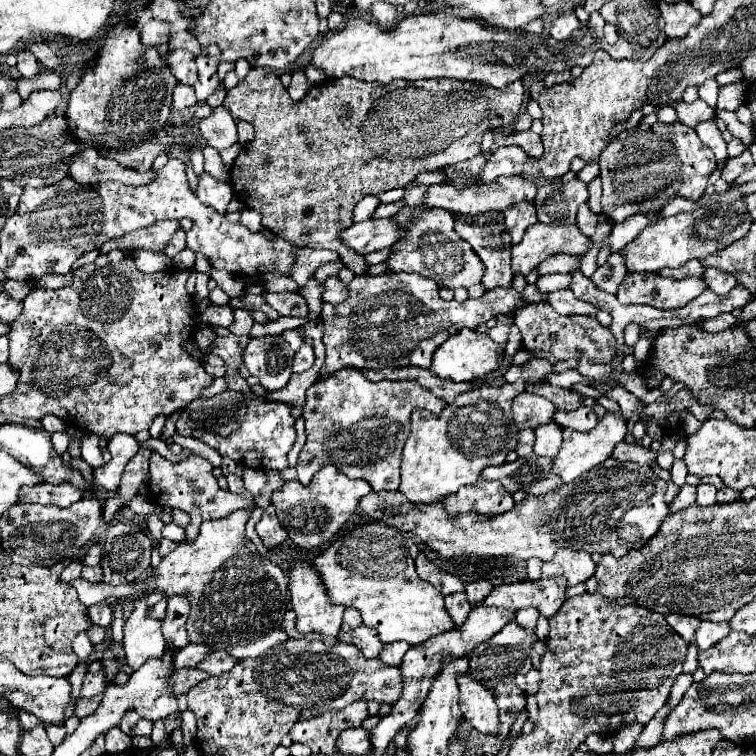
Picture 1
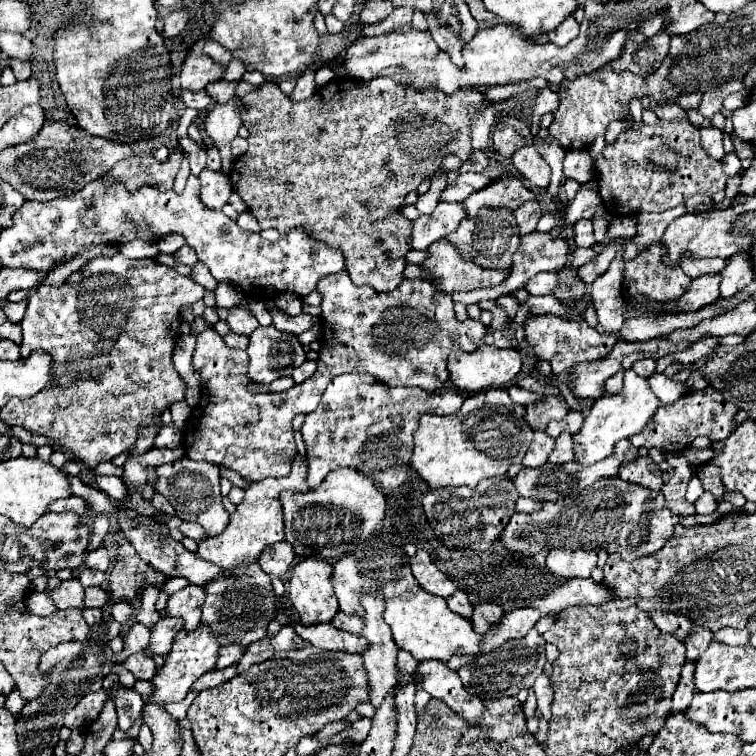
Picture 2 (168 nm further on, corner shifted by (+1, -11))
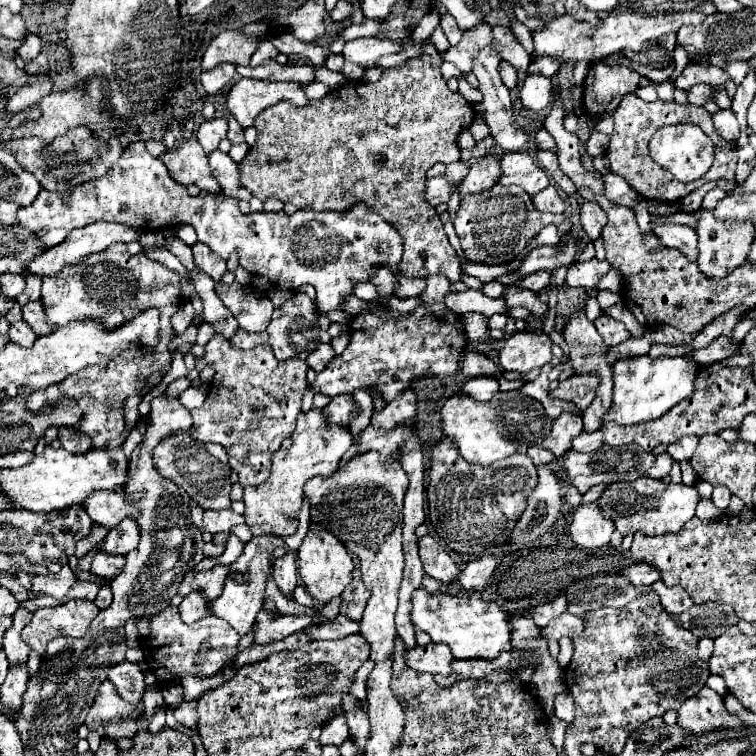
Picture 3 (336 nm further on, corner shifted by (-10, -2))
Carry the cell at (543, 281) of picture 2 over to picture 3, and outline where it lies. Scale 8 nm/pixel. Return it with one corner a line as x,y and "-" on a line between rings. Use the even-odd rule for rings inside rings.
539,270
539,272
535,272
535,274
529,274
529,276
523,280
523,286
529,288
529,290
533,290
533,292
541,292
541,290
547,288
549,280
551,280
551,274
549,274
547,270

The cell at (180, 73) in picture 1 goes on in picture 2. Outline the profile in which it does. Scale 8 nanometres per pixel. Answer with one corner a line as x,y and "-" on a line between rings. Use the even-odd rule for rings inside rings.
196,51
186,57
180,73
180,81
184,89
202,91
208,83
224,79
224,73
226,73
224,65
214,63
214,59
204,51

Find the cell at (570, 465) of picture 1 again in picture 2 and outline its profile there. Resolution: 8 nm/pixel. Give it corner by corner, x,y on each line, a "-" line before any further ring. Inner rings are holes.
626,371
620,393
604,393
600,399
596,399
584,419
582,429
574,435
576,463
592,465
596,461
606,459
612,453
614,443
620,439
628,439
634,433
640,433
658,407
660,399
652,393
646,377
636,375
636,371

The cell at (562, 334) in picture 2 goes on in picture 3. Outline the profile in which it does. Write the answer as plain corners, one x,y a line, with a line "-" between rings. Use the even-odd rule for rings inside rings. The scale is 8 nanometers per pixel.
601,314
601,316
595,320
595,328
599,330
599,334
603,336
603,340
605,340
607,346
617,346
617,344
625,342
627,338
631,338
629,330
627,330
621,322
613,320
613,318
607,316
607,314

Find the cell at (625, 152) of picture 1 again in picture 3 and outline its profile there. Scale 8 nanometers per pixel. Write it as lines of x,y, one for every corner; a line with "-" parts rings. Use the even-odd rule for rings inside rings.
629,92
623,96
619,108
611,114
613,120
615,120
615,130
611,134
611,140
609,140
609,148
605,152
605,158
609,160
609,168
613,174
619,174
621,178
627,180
627,184
637,190
637,194
645,200
657,200
657,202
677,202
681,198
685,198
689,192
697,190
699,186
703,186
705,182
709,180
719,180
719,178
727,178
727,180
733,180
735,178
735,164
737,164
737,148
735,144
725,144
721,142
721,136
715,132
713,128
713,120
711,120
711,114
705,110
705,108
699,108
699,106
693,106
693,104
677,104
677,102
643,102
635,92
-
683,122
689,122
689,124
697,124
701,126
701,130
705,130
705,134
709,138
713,138
715,146
717,146
717,152
715,152
715,162
711,166
711,170
701,178
701,180
695,180
695,182
689,182
689,184
683,184
679,180
675,180
667,170
663,170
661,166
657,166
647,152
641,152
637,150
635,146
647,146
651,136
663,128
663,126
669,126
669,124
683,124

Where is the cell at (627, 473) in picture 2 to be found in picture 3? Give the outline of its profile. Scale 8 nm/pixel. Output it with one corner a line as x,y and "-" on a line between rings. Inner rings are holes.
663,452
663,454
659,454
655,458
655,464
645,474
651,476
651,478
665,478
669,474
669,470
671,470
671,462
673,462
673,458
667,452

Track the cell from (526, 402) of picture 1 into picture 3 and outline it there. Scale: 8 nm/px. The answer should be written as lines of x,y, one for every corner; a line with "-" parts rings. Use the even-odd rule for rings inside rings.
571,376
563,382
559,382
559,386
555,390
551,390
551,398
559,398
559,400
567,400
573,402
579,410
585,410
591,400
595,398
595,388
597,388
599,380
595,376

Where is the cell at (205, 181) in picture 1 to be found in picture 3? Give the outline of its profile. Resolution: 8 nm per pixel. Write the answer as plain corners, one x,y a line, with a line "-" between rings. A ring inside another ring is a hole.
215,150
209,156
209,166
217,182
221,184
221,194
227,194
237,200
249,200
251,192
239,182
239,164
221,150

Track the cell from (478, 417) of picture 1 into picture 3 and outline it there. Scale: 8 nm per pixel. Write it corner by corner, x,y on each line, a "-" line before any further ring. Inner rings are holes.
499,390
489,402
479,402
457,392
447,398
441,408
441,430
447,438
451,438
459,456
463,456
469,464
489,466
491,462
499,462
511,454
525,454
529,446
539,446
551,432
551,420
545,416
541,402
519,390

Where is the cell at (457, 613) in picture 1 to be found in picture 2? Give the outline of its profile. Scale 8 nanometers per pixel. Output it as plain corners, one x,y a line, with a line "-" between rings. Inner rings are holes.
458,589
456,593
452,593
452,595
450,595
446,601
448,601
448,607
450,607
452,611
456,611
458,615
472,617
474,607
470,605
470,601
468,601
468,597
466,597
466,593
464,593
462,589

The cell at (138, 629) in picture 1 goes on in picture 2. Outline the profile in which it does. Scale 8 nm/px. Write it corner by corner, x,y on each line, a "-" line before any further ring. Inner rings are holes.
162,617
150,635
150,647
148,647
150,653
158,657
166,657
182,627
184,627
184,621
180,617

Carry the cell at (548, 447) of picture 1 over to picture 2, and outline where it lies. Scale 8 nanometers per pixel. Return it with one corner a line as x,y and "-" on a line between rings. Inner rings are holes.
564,431
556,439
556,449
550,455
550,463
568,463
568,461
574,461
574,441
572,433

